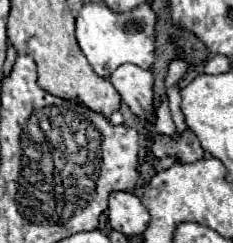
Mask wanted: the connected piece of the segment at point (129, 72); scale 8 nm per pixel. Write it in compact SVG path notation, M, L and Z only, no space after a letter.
M125 63L111 73L109 81L119 91L121 99L129 105L131 113L145 127L151 127L153 119L155 119L155 113L153 113L153 73L141 69L133 63Z

